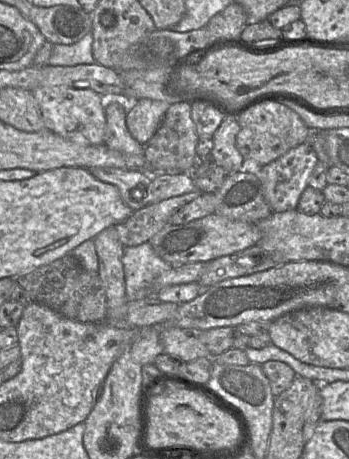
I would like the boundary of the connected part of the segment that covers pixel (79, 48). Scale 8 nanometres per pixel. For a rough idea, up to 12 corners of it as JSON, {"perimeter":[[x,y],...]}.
{"perimeter":[[92,32],[54,44],[48,65],[92,64]]}

